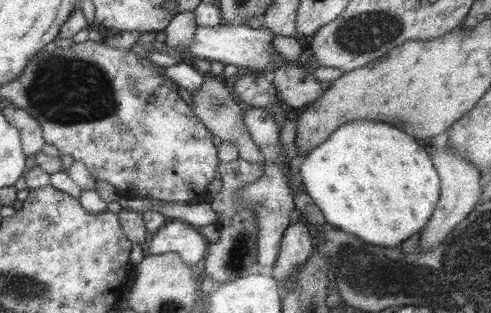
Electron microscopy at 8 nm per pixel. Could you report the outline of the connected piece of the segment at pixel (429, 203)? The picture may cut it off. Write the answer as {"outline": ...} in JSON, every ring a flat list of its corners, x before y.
{"outline":[[368,119,352,120,334,131,324,143,312,152,300,156,300,170,306,193,319,206,325,222,350,235,364,238,378,246,398,246,410,236,420,232,437,210,441,196,440,180,436,166,432,166,430,154,406,132]]}

